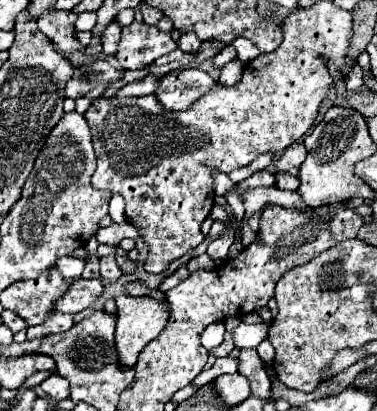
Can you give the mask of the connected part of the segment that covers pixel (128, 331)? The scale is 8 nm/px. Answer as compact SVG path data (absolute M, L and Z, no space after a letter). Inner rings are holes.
M118 296L116 298L118 306L118 322L116 322L116 350L118 350L118 364L120 368L132 368L138 360L138 354L142 348L152 342L164 328L170 316L170 304L168 302L158 302L156 298L144 296L144 298L132 298L132 296Z

